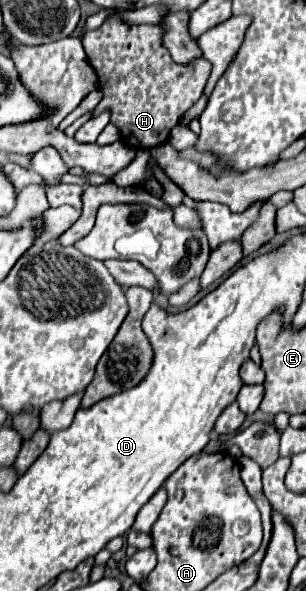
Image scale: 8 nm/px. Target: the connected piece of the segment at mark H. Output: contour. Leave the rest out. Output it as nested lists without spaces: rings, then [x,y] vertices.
[[[110,18],[110,20],[108,20],[106,24],[102,24],[98,30],[86,34],[86,36],[84,36],[84,50],[86,50],[86,56],[88,56],[90,66],[94,68],[96,76],[98,76],[98,90],[102,92],[102,100],[100,100],[100,104],[92,110],[92,116],[98,116],[100,112],[110,110],[110,122],[120,130],[122,140],[134,148],[150,150],[150,148],[168,142],[170,130],[180,122],[182,114],[184,114],[190,106],[194,106],[194,104],[200,100],[202,90],[204,90],[204,84],[206,84],[206,80],[208,80],[208,76],[210,76],[210,70],[212,70],[212,64],[210,64],[208,60],[204,60],[204,58],[196,58],[196,60],[190,62],[190,64],[176,64],[176,62],[170,58],[170,54],[166,52],[166,48],[162,48],[162,40],[158,40],[158,28],[156,28],[156,26],[152,26],[152,24],[140,24],[140,26],[136,26],[136,24],[126,24],[126,22],[122,22],[120,18]]]

